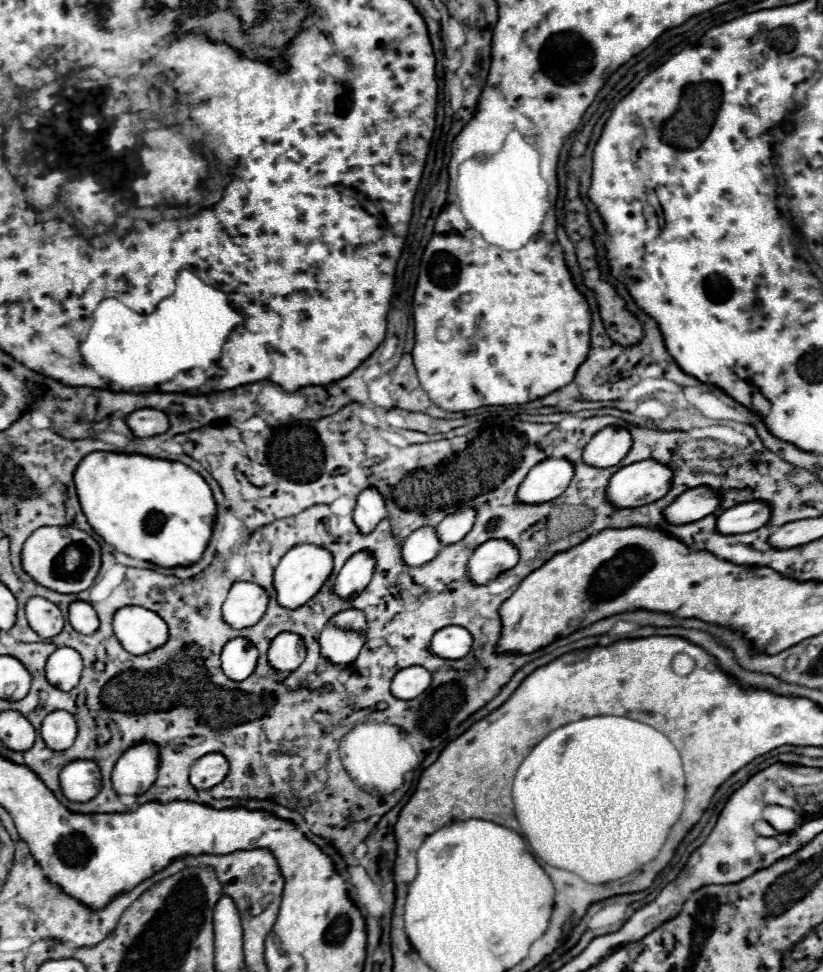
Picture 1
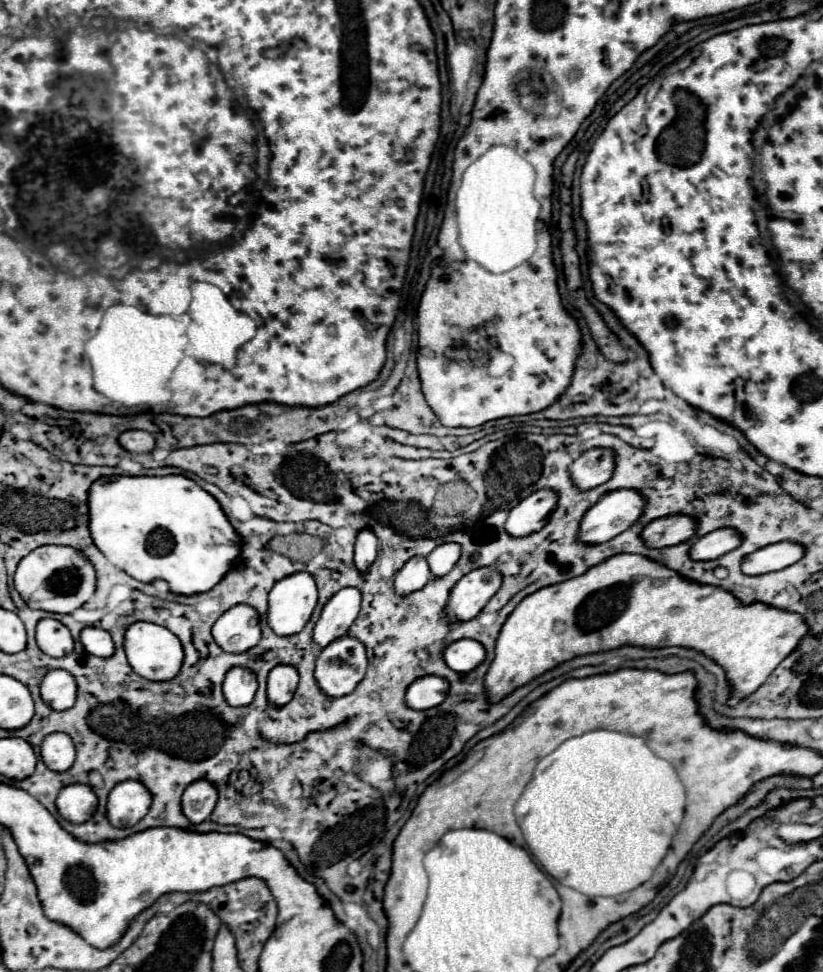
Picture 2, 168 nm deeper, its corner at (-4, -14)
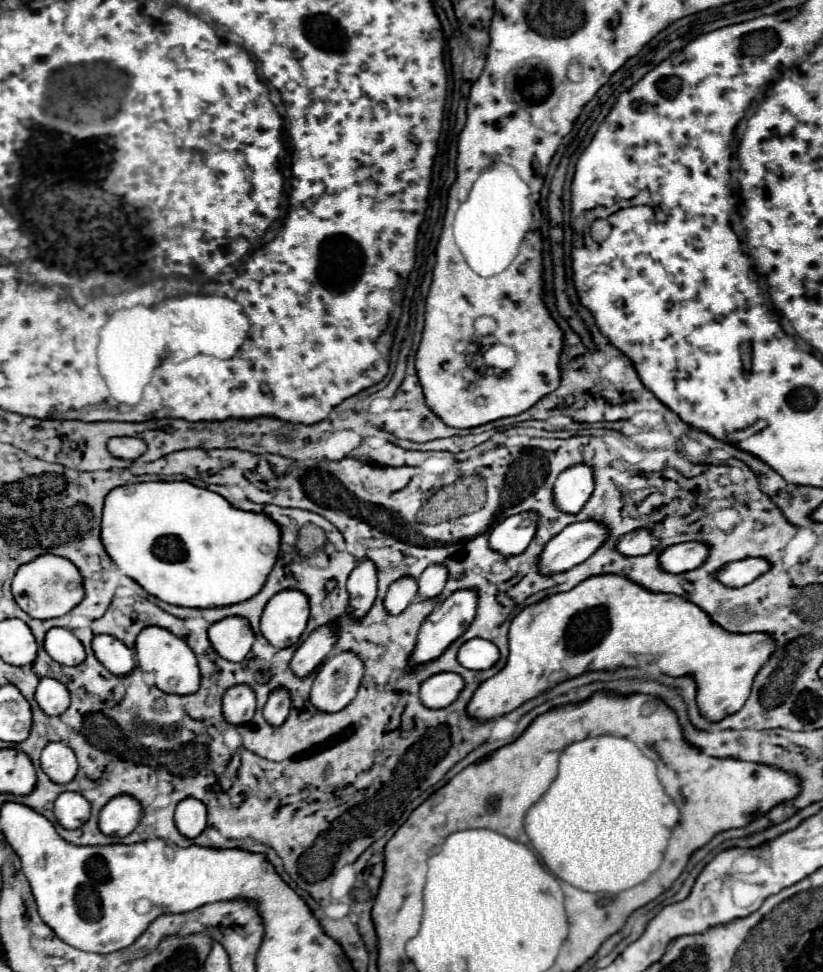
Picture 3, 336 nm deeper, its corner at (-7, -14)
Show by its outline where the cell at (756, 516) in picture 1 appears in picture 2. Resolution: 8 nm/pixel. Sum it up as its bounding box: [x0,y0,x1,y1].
[691,528,741,560]

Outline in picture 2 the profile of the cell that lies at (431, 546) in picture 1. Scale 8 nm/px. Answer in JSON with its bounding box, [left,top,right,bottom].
[395,556,431,596]

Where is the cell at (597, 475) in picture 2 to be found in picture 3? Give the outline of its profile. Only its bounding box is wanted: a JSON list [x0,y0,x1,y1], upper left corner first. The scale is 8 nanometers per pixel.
[552,464,594,514]

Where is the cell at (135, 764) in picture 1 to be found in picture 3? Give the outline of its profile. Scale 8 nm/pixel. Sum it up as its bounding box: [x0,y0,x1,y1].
[98,796,140,838]

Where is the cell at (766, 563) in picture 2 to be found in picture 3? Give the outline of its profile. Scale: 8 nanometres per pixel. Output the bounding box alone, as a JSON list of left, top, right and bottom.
[718,558,770,588]

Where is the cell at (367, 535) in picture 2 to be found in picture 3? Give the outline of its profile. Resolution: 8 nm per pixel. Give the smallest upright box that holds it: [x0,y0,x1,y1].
[346,558,376,618]

